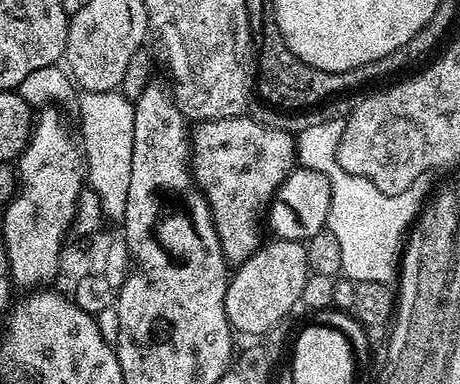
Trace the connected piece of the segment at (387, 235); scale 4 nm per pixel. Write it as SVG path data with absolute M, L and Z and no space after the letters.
M342 118L318 120L308 125L302 133L297 133L296 160L303 168L324 173L330 183L332 202L326 227L336 234L336 242L340 242L341 275L347 276L350 282L384 282L393 285L400 272L404 237L420 212L422 191L427 181L417 180L398 196L389 196L368 182L368 178L348 174L348 170L344 170L338 161L338 147L345 125L346 121Z

